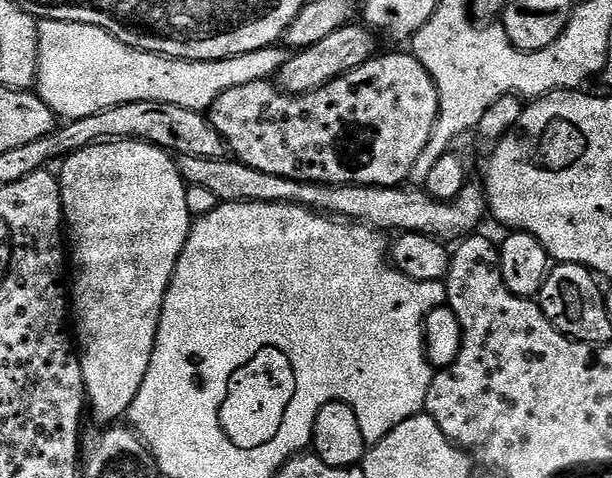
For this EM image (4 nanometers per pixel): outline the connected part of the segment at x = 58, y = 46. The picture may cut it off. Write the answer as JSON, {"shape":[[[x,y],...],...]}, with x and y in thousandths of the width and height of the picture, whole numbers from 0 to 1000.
{"shape":[[[65,40],[62,52],[57,182],[64,205],[103,253],[145,245],[145,236],[165,236],[165,228],[217,211],[270,211],[296,220],[296,228],[338,236],[361,195],[374,195],[387,178],[410,178],[413,169],[454,159],[466,128],[477,119],[467,96],[451,94],[355,128],[279,123],[204,94],[158,52],[85,40]]]}

